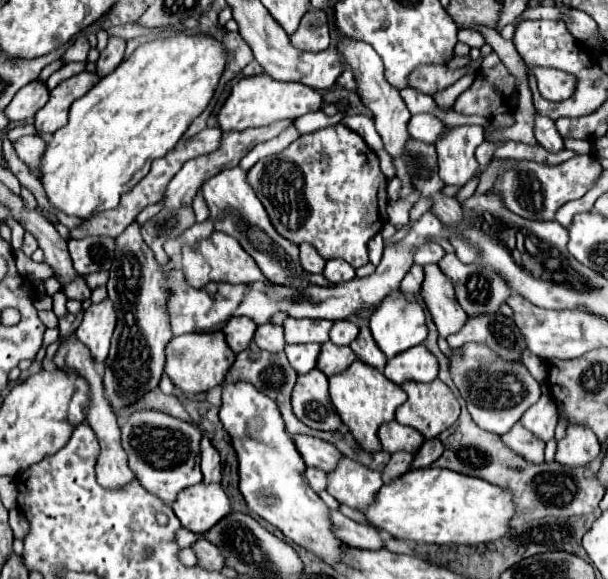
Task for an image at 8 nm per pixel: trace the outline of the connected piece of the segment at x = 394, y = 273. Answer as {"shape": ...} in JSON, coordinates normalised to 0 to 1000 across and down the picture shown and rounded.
{"shape":[[[707,364],[697,368],[684,385],[674,389],[671,409],[655,416],[645,427],[632,430],[628,451],[618,461],[618,472],[595,482],[579,482],[572,489],[546,492],[546,496],[523,496],[510,492],[507,499],[484,499],[484,496],[464,496],[464,492],[434,492],[434,489],[408,489],[408,492],[378,492],[378,489],[342,489],[336,499],[319,499],[306,489],[299,465],[283,465],[280,472],[280,558],[286,579],[306,579],[306,575],[342,575],[359,572],[368,554],[375,554],[385,544],[411,547],[414,554],[424,554],[424,561],[444,554],[444,547],[454,537],[470,537],[480,547],[510,547],[510,551],[576,551],[599,537],[609,527],[622,527],[635,509],[645,503],[655,503],[664,475],[681,458],[678,451],[678,430],[701,423],[707,409],[730,409],[730,389],[724,389],[724,378],[714,375]]]}

